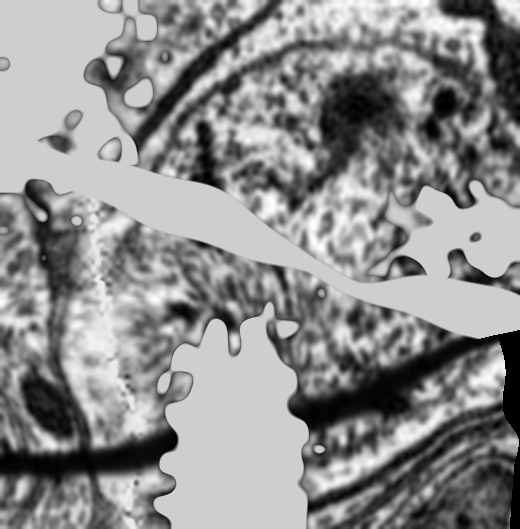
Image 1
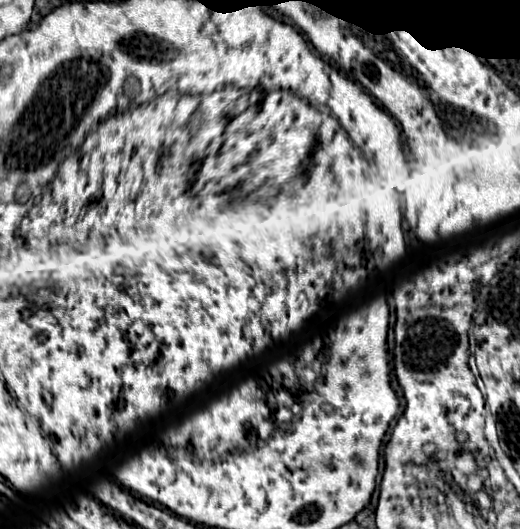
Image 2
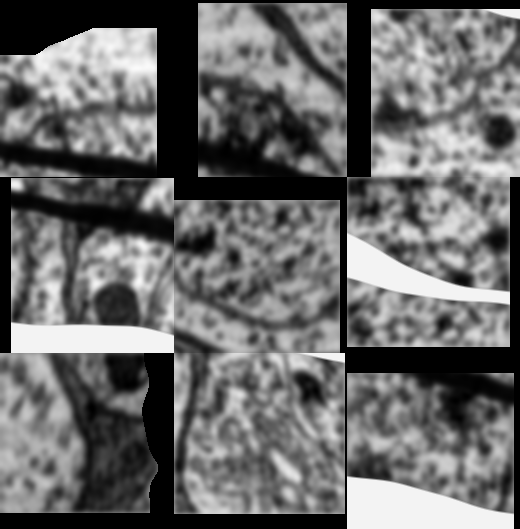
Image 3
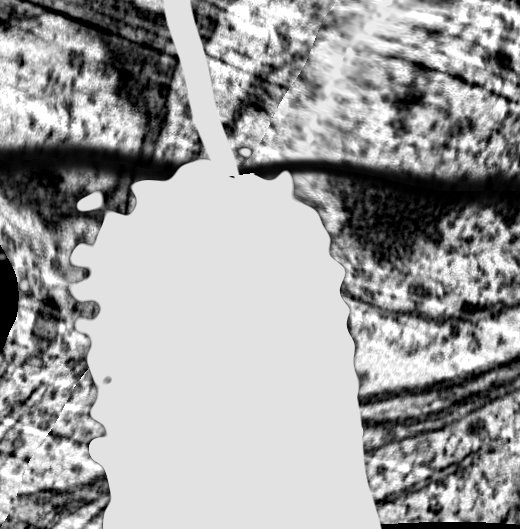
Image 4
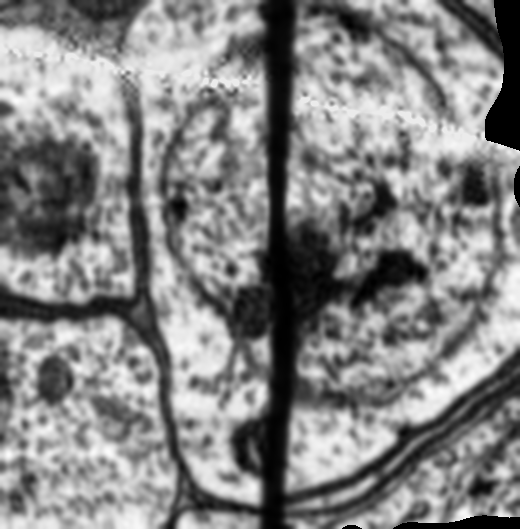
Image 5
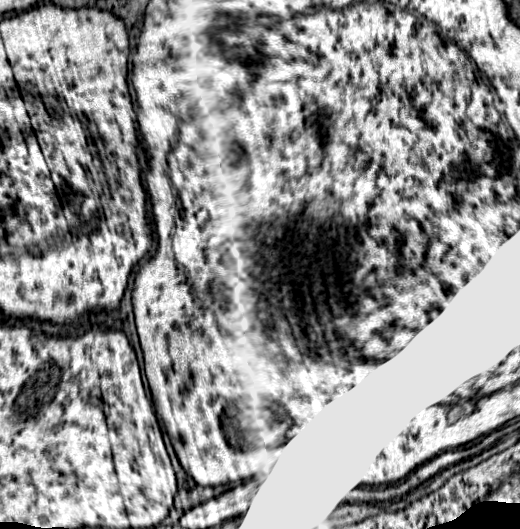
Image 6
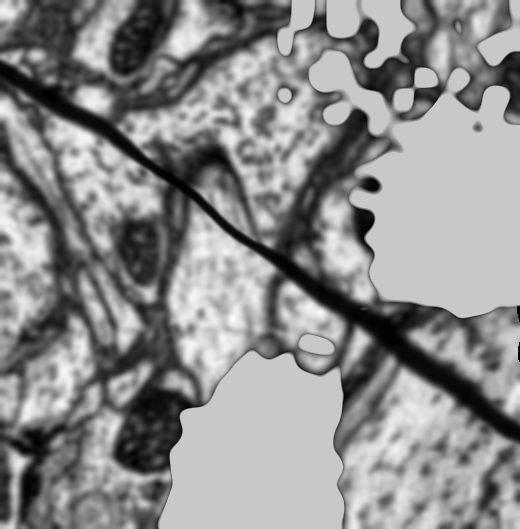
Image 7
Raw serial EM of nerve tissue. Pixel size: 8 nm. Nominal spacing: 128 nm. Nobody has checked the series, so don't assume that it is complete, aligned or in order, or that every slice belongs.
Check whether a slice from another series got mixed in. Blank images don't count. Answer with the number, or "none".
7

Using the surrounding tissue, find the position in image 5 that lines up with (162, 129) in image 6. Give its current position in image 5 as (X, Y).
(166, 144)

